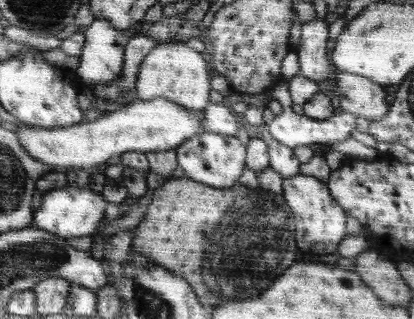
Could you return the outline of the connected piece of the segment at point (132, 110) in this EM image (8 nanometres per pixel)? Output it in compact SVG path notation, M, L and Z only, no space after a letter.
M165 98L149 101L136 100L95 121L85 121L69 127L46 128L20 123L21 143L35 159L56 166L57 169L81 167L84 170L99 163L113 162L117 155L129 151L161 151L176 148L189 138L205 131L205 115L201 111L189 111L187 107Z

